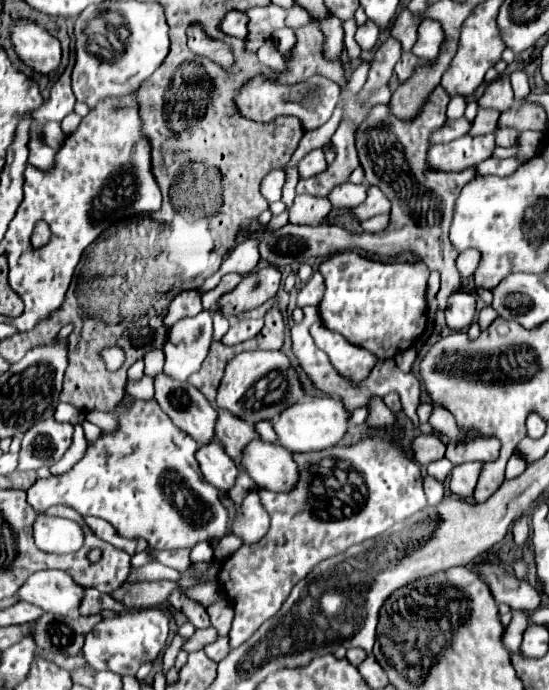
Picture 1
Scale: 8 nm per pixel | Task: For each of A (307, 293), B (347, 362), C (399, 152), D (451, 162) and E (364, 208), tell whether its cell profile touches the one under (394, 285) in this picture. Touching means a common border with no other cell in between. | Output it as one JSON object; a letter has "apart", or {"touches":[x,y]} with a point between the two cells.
{"A":{"touches":[324,287]},"B":{"touches":[347,339]},"C":{"touches":[423,262]},"D":"apart","E":"apart"}

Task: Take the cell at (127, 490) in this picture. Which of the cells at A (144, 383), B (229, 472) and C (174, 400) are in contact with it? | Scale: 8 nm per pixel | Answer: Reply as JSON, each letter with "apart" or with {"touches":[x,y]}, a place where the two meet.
{"A":{"touches":[143,398]},"B":{"touches":[202,472]},"C":{"touches":[174,423]}}

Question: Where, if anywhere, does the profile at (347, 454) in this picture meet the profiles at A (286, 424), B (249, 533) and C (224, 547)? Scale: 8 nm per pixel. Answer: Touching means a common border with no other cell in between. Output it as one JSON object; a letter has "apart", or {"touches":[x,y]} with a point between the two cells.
{"A":{"touches":[314,450]},"B":{"touches":[267,518]},"C":{"touches":[231,553]}}

